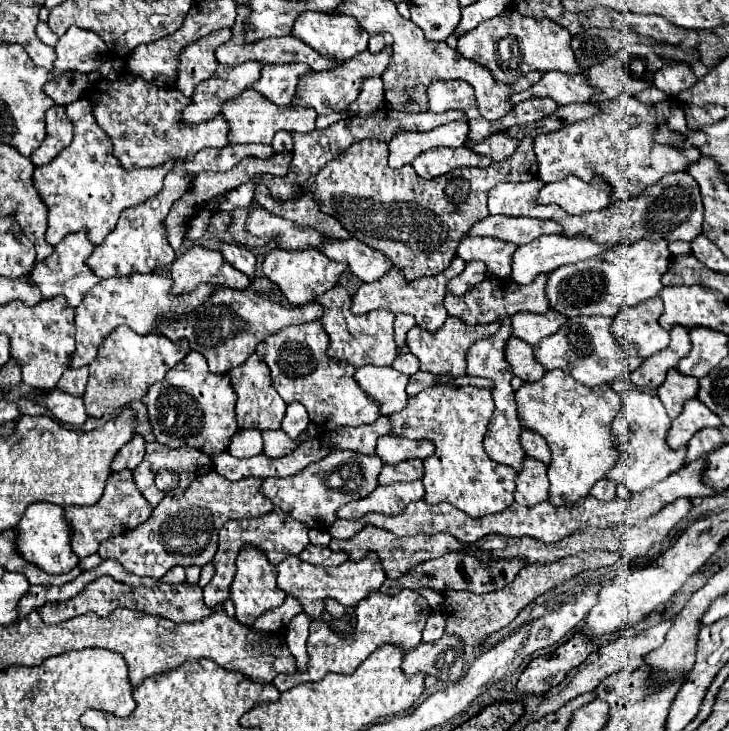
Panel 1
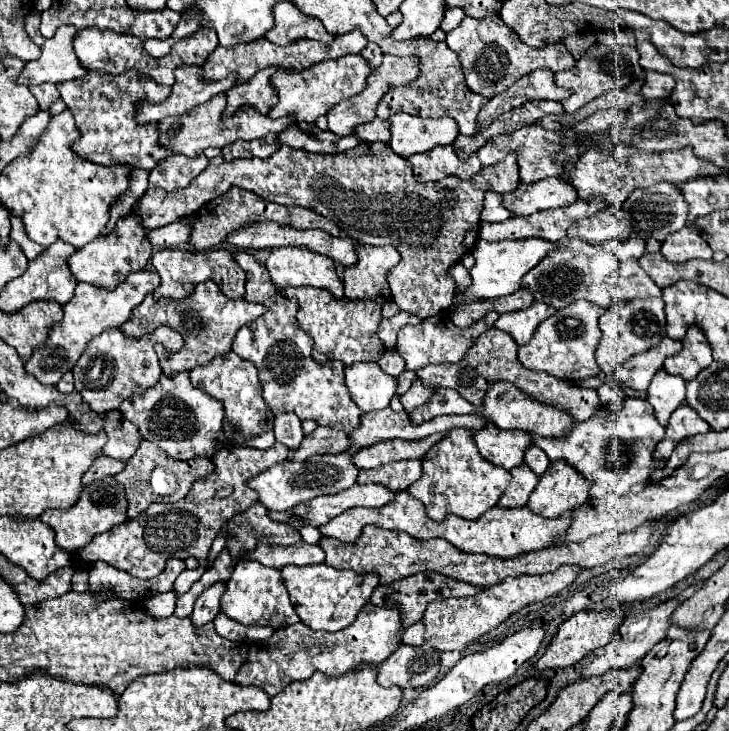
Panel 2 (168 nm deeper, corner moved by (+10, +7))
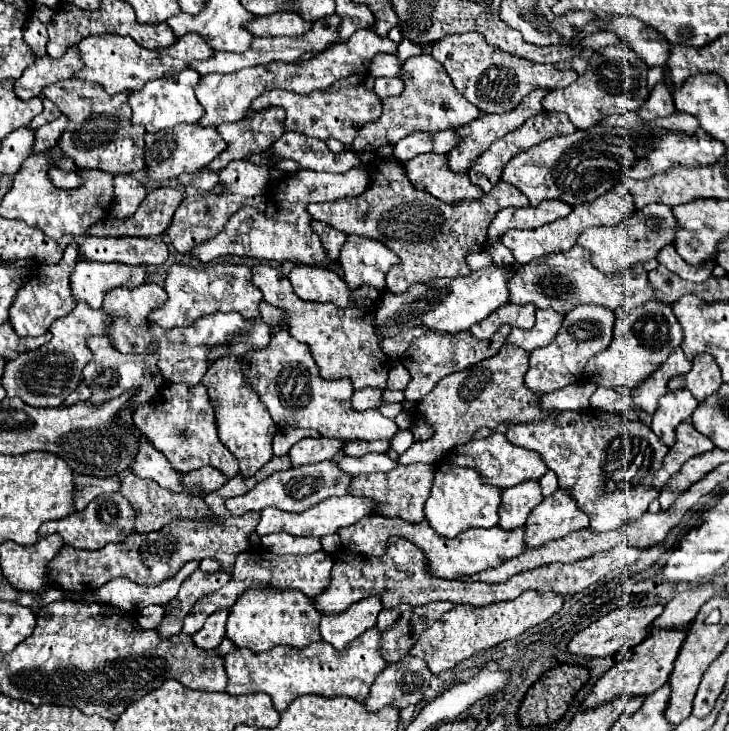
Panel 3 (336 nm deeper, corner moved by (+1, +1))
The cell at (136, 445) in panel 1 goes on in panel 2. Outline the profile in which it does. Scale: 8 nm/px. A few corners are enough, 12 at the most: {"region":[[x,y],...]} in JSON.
{"region":[[99,456],[83,474],[83,486],[115,476],[125,468],[119,460]]}

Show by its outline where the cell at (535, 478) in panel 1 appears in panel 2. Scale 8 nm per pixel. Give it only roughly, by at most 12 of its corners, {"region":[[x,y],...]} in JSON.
{"region":[[527,464],[513,468],[499,508],[525,506],[539,478]]}

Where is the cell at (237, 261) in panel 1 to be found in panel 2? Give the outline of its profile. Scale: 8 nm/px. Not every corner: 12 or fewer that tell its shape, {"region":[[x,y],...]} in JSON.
{"region":[[237,252],[247,302],[267,312],[245,324],[233,352],[259,370],[271,412],[351,432],[361,410],[337,360],[311,360],[263,264]]}

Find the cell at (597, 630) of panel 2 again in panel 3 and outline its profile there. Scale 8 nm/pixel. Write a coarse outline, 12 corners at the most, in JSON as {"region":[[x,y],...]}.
{"region":[[660,604],[618,608],[580,630],[568,652],[604,658],[646,638]]}

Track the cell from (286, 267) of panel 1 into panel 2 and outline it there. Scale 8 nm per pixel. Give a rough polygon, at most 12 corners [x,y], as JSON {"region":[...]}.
{"region":[[275,248],[265,266],[279,290],[313,286],[345,298],[335,264]]}

